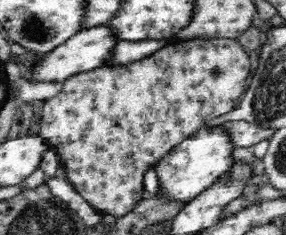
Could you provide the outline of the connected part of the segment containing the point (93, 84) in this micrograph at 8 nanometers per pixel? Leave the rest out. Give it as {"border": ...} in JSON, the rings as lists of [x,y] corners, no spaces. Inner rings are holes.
{"border":[[[214,38],[171,41],[157,50],[157,52],[150,54],[147,58],[133,62],[133,64],[125,66],[104,65],[67,78],[62,83],[61,92],[57,94],[57,97],[47,100],[45,106],[42,107],[42,123],[40,124],[41,128],[39,128],[38,136],[41,136],[48,147],[55,151],[61,164],[61,170],[66,172],[67,181],[73,185],[73,189],[78,192],[81,198],[89,202],[97,212],[123,216],[123,214],[131,211],[137,205],[137,202],[143,199],[143,174],[145,174],[145,170],[149,170],[151,166],[154,167],[172,148],[175,148],[179,143],[184,142],[195,132],[202,129],[207,120],[217,118],[217,116],[227,114],[237,108],[240,97],[247,89],[250,64],[251,58],[247,55],[245,49],[239,45],[237,39]]]}

